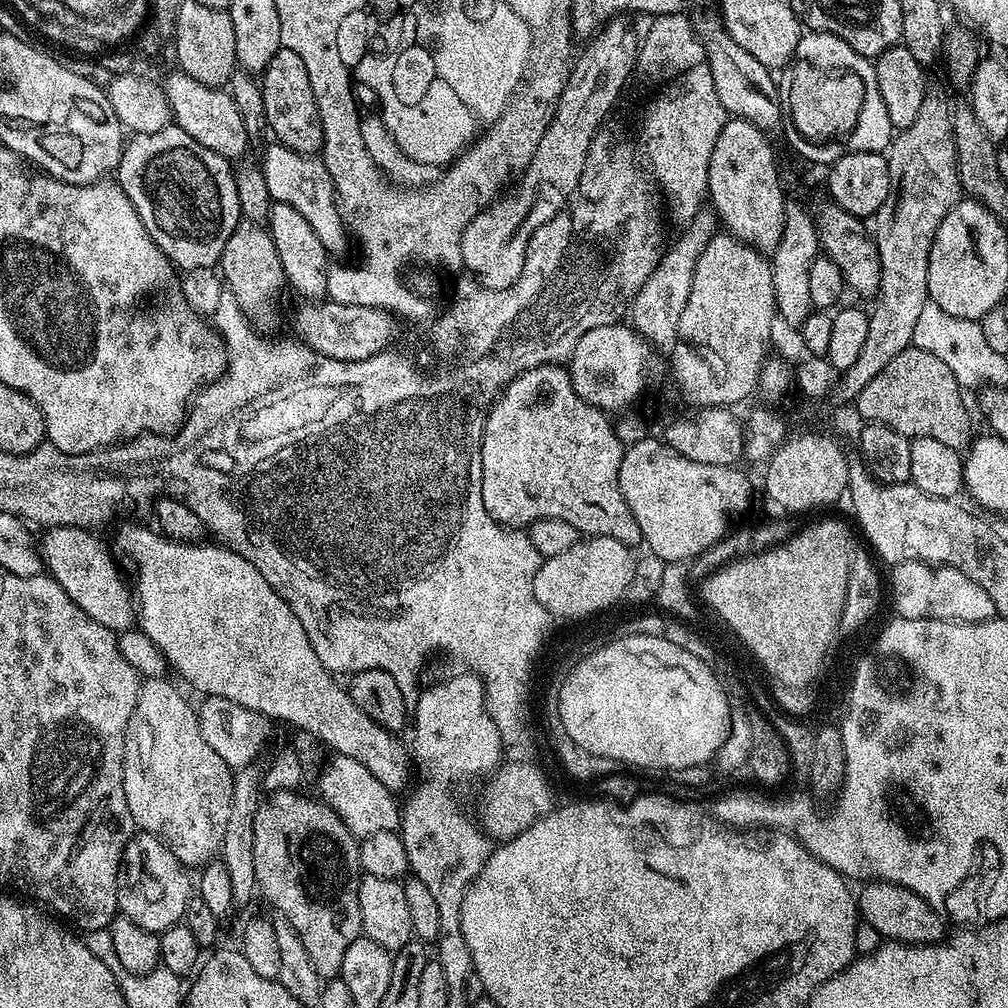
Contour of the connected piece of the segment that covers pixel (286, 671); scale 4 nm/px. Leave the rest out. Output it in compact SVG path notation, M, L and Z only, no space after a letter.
M124 524L116 536L117 546L136 563L134 600L138 605L139 631L144 632L146 638L150 638L150 642L154 642L156 649L164 655L167 667L171 671L173 668L190 687L197 688L204 696L217 696L218 698L226 698L230 702L238 702L238 706L246 706L250 710L260 712L273 722L285 720L286 723L293 724L293 729L310 733L325 749L333 748L331 751L335 755L354 758L354 762L362 762L362 766L366 766L366 770L370 770L370 774L374 774L374 778L378 778L378 782L382 782L382 786L399 790L404 784L404 779L407 776L409 779L410 776L409 749L405 745L403 748L396 741L399 739L393 733L375 724L366 714L362 714L362 710L358 710L358 706L354 706L347 687L343 683L340 685L339 682L341 681L331 672L328 672L322 662L318 660L317 655L314 654L314 647L311 646L310 639L307 638L306 631L302 628L302 623L298 622L298 618L294 616L294 611L290 610L287 602L275 592L270 582L266 582L266 578L262 578L262 574L258 574L254 565L246 562L246 558L242 558L242 554L233 552L231 548L223 547L216 542L204 543L179 544L177 540L169 540L159 531L153 530L151 532L150 529L143 528L140 524Z

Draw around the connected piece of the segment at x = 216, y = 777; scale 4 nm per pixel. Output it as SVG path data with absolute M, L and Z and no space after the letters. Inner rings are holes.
M168 678L145 679L124 739L124 789L137 829L157 836L185 866L203 866L217 859L230 817L233 777L233 769L202 738L197 709L188 705Z

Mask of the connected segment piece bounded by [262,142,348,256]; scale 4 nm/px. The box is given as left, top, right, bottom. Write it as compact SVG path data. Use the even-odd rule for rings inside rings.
M279 142L269 143L263 152L262 167L266 174L266 190L270 190L273 201L294 206L294 210L298 210L298 214L310 223L310 228L329 255L336 256L342 253L346 248L348 232L343 225L336 202L336 188L323 159L312 154L295 152Z

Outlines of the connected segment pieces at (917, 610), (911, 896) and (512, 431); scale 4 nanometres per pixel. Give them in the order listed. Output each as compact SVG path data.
M916 560L893 564L890 572L892 604L896 607L895 615L901 620L958 620L962 624L973 624L996 616L990 594L986 594L973 579L966 578L961 570Z
M874 880L861 888L864 889L858 892L859 919L874 926L885 941L915 946L938 944L945 939L945 917L929 906L921 896L914 894L911 887L903 883L891 884L885 880Z
M543 364L537 368L530 368L528 371L522 372L519 376L507 381L503 385L503 388L499 395L492 401L484 417L484 433L480 439L482 502L486 506L490 518L508 530L523 529L525 526L531 526L534 521L540 518L562 518L562 522L570 522L570 526L577 528L585 537L601 536L602 538L614 538L618 542L629 546L639 545L641 539L638 522L634 522L634 514L630 514L630 506L626 506L626 498L622 498L622 490L618 482L618 470L624 457L625 445L621 444L618 437L616 437L616 429L613 421L609 419L604 409L587 404L578 395L572 385L572 377L569 369L560 364Z

